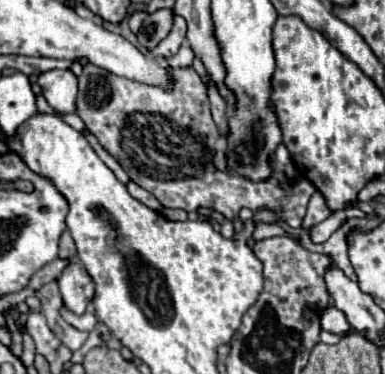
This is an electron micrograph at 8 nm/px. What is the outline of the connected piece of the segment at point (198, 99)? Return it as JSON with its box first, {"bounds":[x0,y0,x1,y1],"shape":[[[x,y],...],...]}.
{"bounds":[76,64,316,228],"shape":[[[86,64],[78,78],[76,114],[98,142],[120,162],[130,180],[152,192],[162,206],[182,208],[186,212],[210,208],[224,214],[230,222],[242,208],[270,208],[278,212],[290,228],[300,228],[308,200],[316,192],[312,182],[302,178],[296,188],[286,192],[272,178],[254,184],[244,182],[240,176],[216,170],[212,154],[220,130],[212,120],[204,82],[194,68],[176,68],[172,70],[172,76],[172,90],[164,90]]]}

